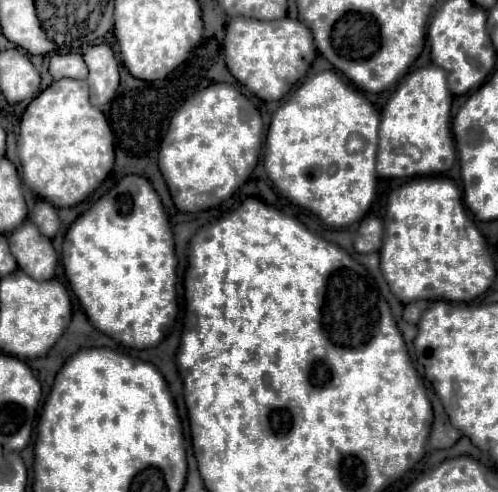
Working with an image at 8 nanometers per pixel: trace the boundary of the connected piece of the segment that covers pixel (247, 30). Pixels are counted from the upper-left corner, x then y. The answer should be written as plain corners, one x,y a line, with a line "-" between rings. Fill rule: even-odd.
248,17
230,19
224,35
224,53
226,67
230,69
232,77
262,101
282,99
304,77
318,56
312,31
302,21
290,17
278,21
260,21

